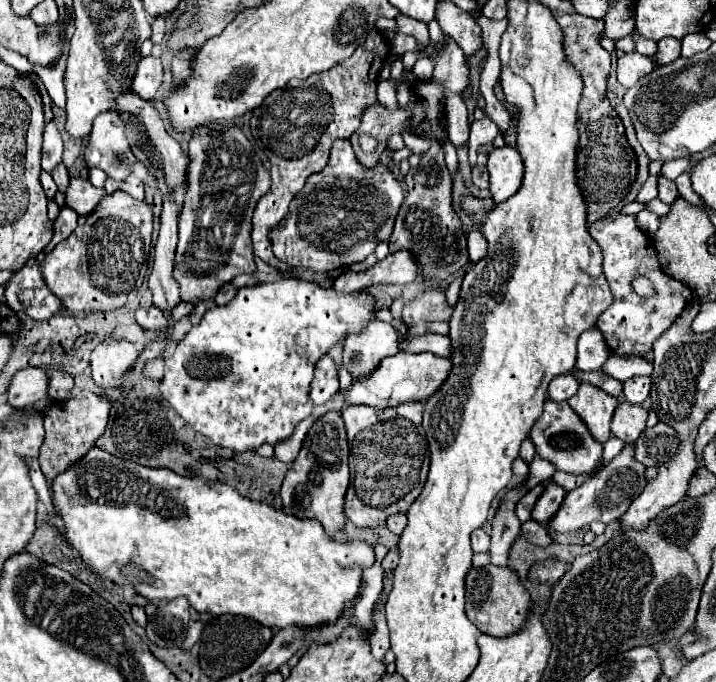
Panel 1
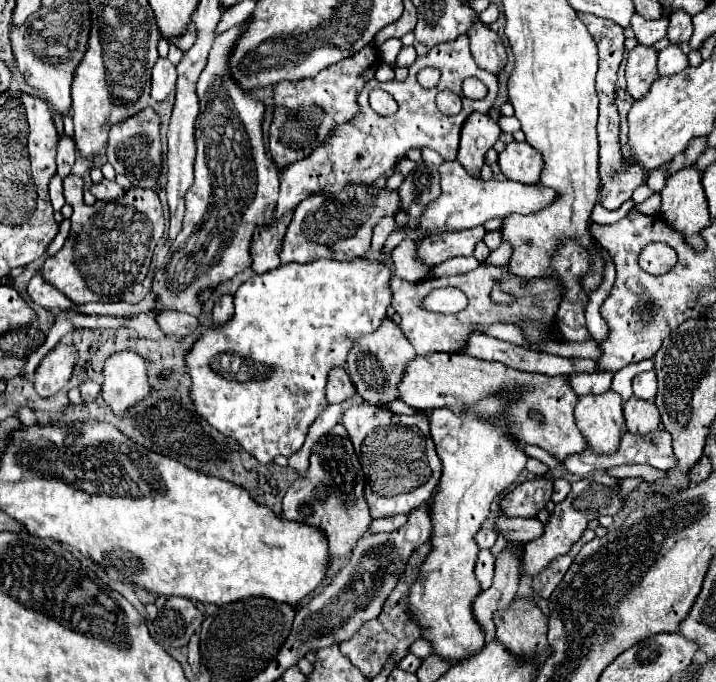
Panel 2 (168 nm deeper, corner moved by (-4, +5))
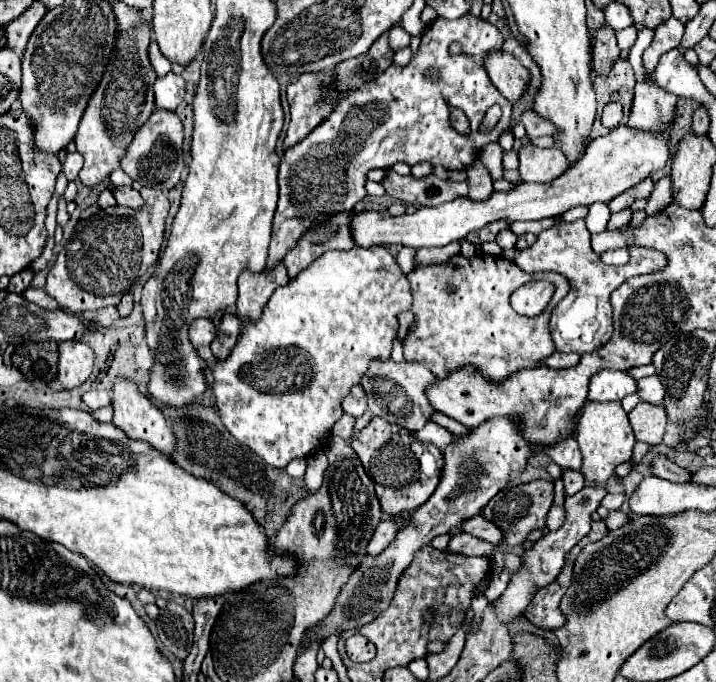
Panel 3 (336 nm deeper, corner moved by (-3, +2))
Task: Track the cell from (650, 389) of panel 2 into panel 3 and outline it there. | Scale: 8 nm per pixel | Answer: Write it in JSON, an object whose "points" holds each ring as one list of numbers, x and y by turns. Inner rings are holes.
{"points":[[650,376,650,378,642,378,638,380,638,394,644,402,650,402,650,404,662,404,664,402,664,386,662,382,658,380,658,376]]}

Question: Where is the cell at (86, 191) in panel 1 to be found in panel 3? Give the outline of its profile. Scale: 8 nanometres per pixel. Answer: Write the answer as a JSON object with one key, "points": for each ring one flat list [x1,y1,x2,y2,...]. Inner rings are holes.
{"points":[[122,186,122,188,116,188,114,190,114,196,118,200,120,206,128,206,132,210,140,210,144,206,144,200,140,196,138,190,134,190,132,186]]}

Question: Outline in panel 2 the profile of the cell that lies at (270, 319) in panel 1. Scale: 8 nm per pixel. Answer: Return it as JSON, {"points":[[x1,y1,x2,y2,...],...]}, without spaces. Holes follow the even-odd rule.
{"points":[[319,259,313,263,289,263,289,265,281,265,273,271,267,271,263,275,253,275,251,279,247,279,239,289,237,289,237,297,235,297,235,313,233,317,223,323,223,325,211,325,207,327,197,341,193,343,193,347,187,351,185,355,185,363,191,375,191,391,189,391,189,399,197,411,199,417,203,417,211,427,215,427,219,433,223,433,225,437,231,437,235,441,241,443,241,447,251,453,257,461,261,463,271,463,275,455,285,455,289,457,291,453,295,453,307,435,309,425,313,423,313,419,325,409,327,399,325,399,325,385,327,385,327,373,331,371,331,367,337,365,345,365,349,347,353,347,353,341,359,335,365,333,373,333,383,317,385,311,391,303,391,291,389,291,389,279,391,273,387,269,387,265,379,263,379,261,369,261,369,259,357,259,357,261,333,261,333,259]]}

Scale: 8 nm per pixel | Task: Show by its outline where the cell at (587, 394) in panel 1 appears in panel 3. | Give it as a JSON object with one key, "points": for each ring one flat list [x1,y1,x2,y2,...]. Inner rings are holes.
{"points":[[588,402,582,408,582,418,578,422,576,440,582,454,582,468,580,472,590,484,604,484,610,476,614,476,614,470,618,464,624,464,632,458,634,448,634,434,628,422,628,416,620,402]]}

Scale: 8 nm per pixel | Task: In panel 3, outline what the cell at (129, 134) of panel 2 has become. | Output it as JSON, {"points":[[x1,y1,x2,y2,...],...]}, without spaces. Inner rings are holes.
{"points":[[156,110,150,120,136,132,132,146,128,146,128,158,122,162,122,170,132,178,140,180,144,186,152,186,158,190,172,190,182,180,182,172,186,168,184,160,184,124,182,120,168,110]]}

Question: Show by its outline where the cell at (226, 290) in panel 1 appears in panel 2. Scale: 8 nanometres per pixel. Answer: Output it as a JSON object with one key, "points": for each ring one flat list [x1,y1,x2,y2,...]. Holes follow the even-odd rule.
{"points":[[221,295,213,307,213,321,227,323,227,319,231,319,231,315,233,315,233,295]]}

